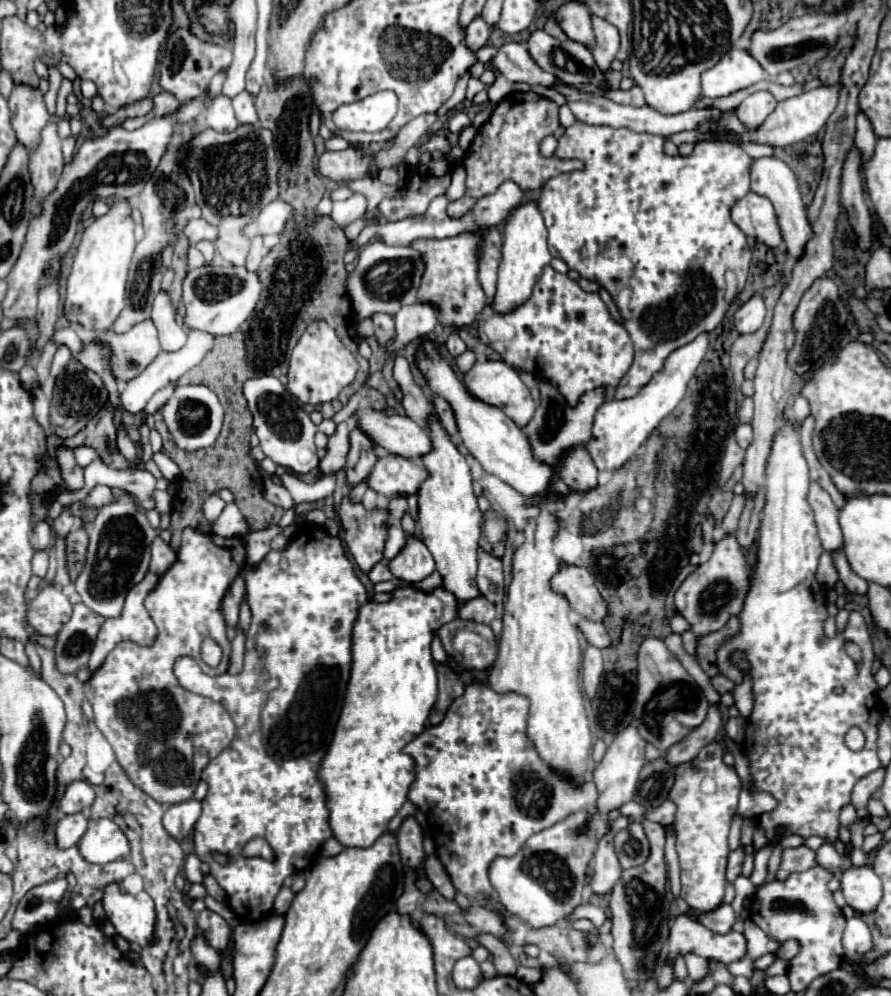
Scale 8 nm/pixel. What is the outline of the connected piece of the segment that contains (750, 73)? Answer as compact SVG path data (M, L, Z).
M733 48L713 68L701 74L701 94L703 98L721 98L765 78L767 74L751 58L751 54L747 54L747 50Z

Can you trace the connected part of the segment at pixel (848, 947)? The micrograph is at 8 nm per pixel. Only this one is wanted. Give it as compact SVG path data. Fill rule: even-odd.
M859 916L847 920L847 928L843 932L843 948L845 948L845 958L853 962L859 962L859 958L873 948L871 930Z

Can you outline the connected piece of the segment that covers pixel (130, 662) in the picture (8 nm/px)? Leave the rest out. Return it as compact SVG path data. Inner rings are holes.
M185 530L181 548L177 554L177 562L167 570L157 588L145 598L145 608L149 610L155 626L157 626L157 638L149 646L139 646L135 642L121 642L117 644L109 656L105 658L103 666L93 672L91 680L85 684L85 696L93 704L95 712L95 726L103 732L103 736L109 740L109 744L115 750L115 756L123 770L129 774L131 782L139 786L145 794L149 794L159 804L179 804L193 798L197 782L193 778L193 718L189 714L189 698L195 698L197 694L191 694L185 690L175 674L173 666L177 658L189 656L193 658L207 674L225 674L231 658L231 642L225 636L225 620L221 614L221 598L235 580L235 576L241 572L245 564L245 546L241 538L219 538L217 534L203 534L197 530ZM211 636L215 638L223 648L223 660L219 668L209 668L199 654L201 642Z

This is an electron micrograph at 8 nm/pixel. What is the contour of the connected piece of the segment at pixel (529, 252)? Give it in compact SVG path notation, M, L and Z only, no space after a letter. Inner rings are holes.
M535 200L521 202L507 218L503 232L503 258L499 264L497 294L493 298L493 308L497 312L509 312L531 296L531 290L541 276L543 268L549 264L551 254L547 248L547 228L539 204Z

